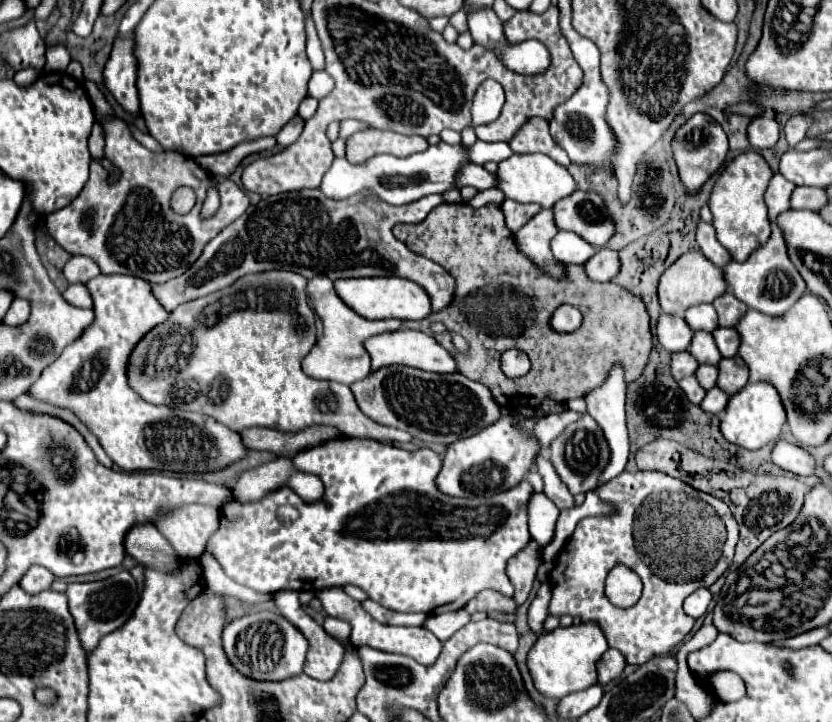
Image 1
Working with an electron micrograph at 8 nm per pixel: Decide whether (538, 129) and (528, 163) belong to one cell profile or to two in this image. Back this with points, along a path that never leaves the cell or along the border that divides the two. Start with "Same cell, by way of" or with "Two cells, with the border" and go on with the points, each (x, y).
Two cells, with the border (515, 153), (542, 153), (552, 158), (552, 160), (560, 164), (560, 166), (563, 166), (564, 168), (568, 169)

